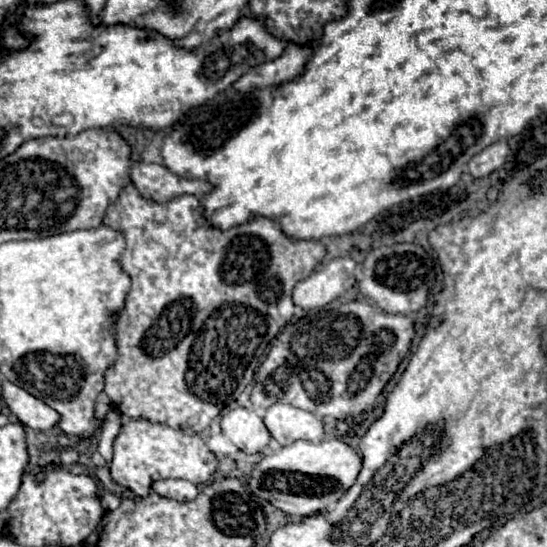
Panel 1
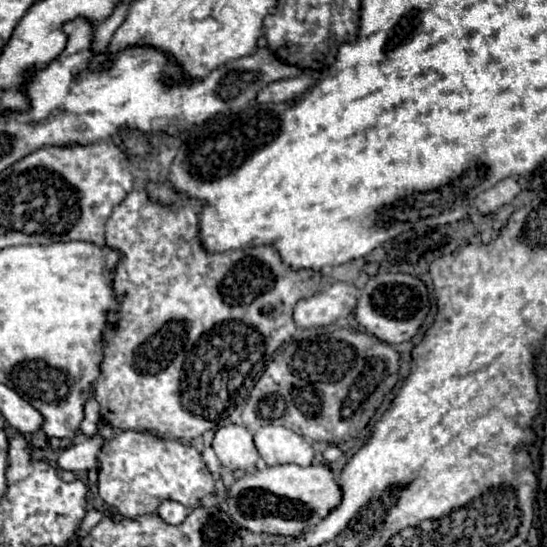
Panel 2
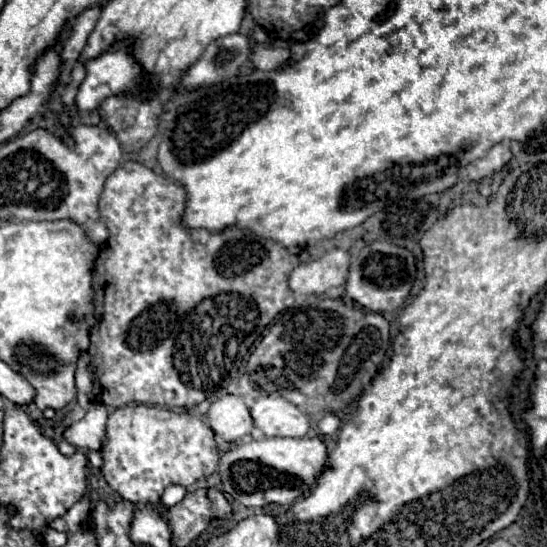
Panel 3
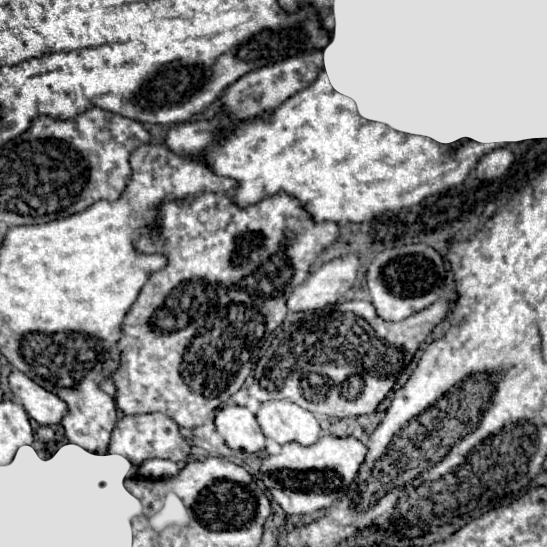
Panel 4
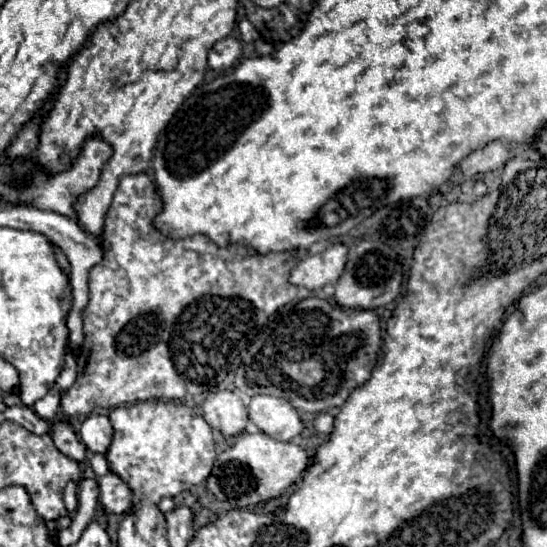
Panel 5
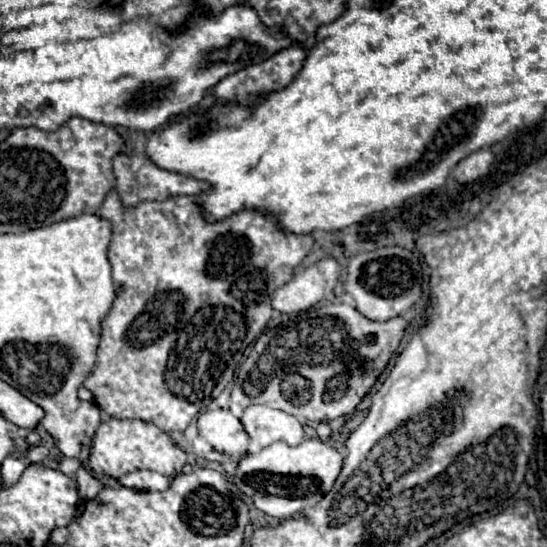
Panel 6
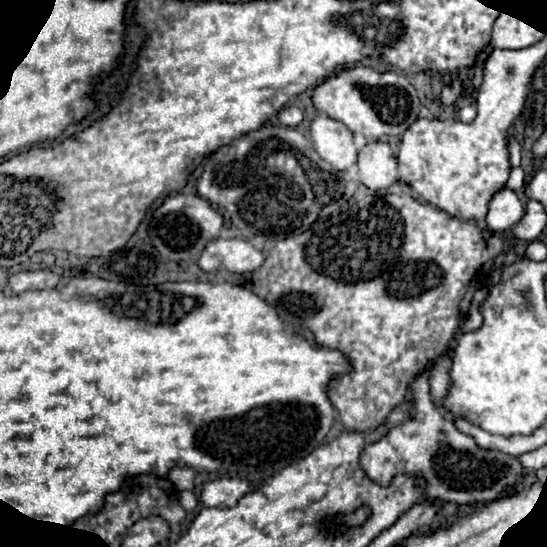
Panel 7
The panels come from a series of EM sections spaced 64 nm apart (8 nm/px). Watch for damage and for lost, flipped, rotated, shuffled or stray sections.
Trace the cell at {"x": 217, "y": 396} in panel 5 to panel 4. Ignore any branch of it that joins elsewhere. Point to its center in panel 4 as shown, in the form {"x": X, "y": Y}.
{"x": 239, "y": 426}

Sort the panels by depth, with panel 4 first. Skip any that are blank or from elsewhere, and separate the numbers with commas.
4, 6, 1, 2, 3, 7, 5

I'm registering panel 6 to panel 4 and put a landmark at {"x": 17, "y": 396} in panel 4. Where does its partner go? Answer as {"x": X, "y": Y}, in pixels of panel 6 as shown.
{"x": 2, "y": 405}

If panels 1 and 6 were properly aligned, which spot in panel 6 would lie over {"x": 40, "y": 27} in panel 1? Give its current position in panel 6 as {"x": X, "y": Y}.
{"x": 28, "y": 19}

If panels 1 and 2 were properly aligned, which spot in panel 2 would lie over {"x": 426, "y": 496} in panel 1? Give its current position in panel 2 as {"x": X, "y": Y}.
{"x": 413, "y": 528}

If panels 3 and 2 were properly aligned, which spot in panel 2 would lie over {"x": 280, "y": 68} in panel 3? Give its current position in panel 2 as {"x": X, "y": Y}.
{"x": 289, "y": 96}

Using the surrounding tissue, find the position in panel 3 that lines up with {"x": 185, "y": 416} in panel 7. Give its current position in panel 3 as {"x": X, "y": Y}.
{"x": 291, "y": 107}

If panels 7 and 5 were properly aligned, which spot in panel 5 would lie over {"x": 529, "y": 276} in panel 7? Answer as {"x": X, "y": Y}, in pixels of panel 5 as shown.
{"x": 43, "y": 383}

